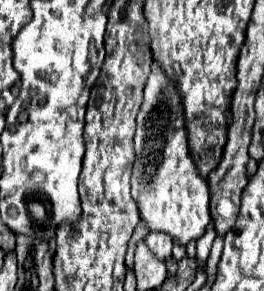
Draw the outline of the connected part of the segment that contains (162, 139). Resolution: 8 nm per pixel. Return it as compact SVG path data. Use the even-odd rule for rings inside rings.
M156 62L152 64L152 72L144 86L134 148L136 164L132 170L132 196L140 208L140 218L146 220L150 230L168 232L174 242L188 244L192 238L200 238L210 222L210 188L208 180L200 176L188 148L182 96Z

